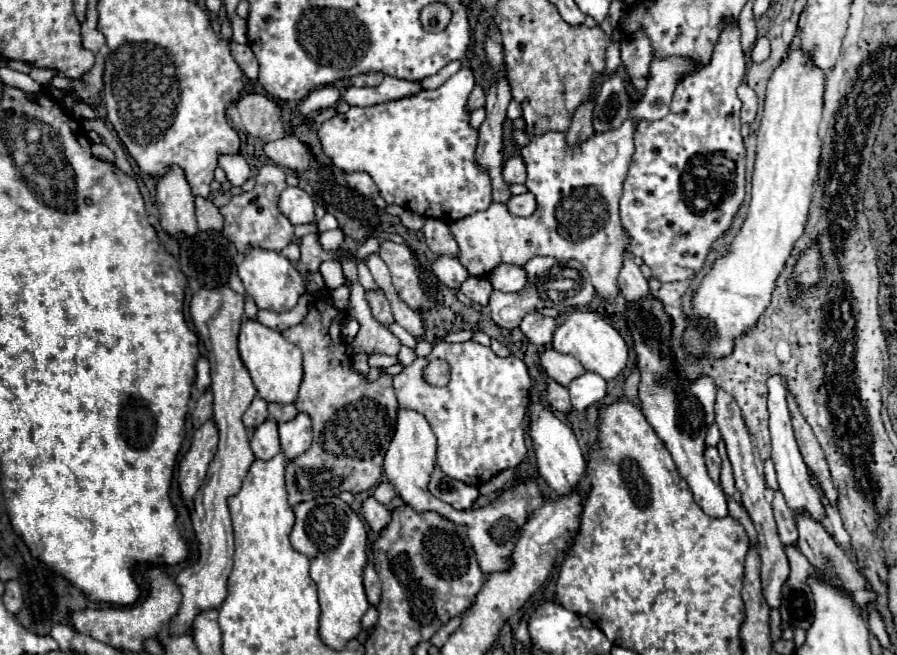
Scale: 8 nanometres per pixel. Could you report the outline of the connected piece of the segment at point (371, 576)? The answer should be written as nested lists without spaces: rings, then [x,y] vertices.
[[[372,565],[364,567],[364,589],[366,589],[370,605],[378,605],[378,601],[380,601],[380,579],[378,579]]]

